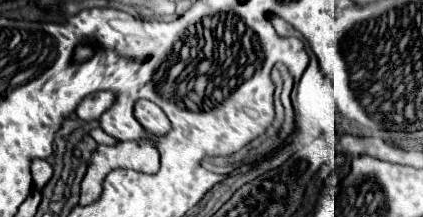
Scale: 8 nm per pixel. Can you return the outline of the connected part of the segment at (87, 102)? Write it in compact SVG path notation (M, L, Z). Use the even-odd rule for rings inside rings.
M97 91L87 95L75 109L77 117L83 121L91 121L91 119L99 119L101 113L113 103L115 95L111 91Z

